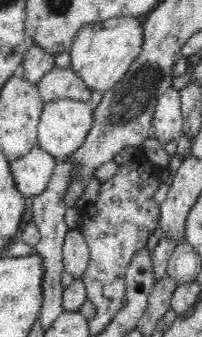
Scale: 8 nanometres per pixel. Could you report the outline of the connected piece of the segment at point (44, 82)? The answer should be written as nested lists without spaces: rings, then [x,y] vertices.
[[[54,66],[36,82],[36,86],[45,103],[64,98],[89,102],[93,91],[77,76],[71,66],[69,68]]]

